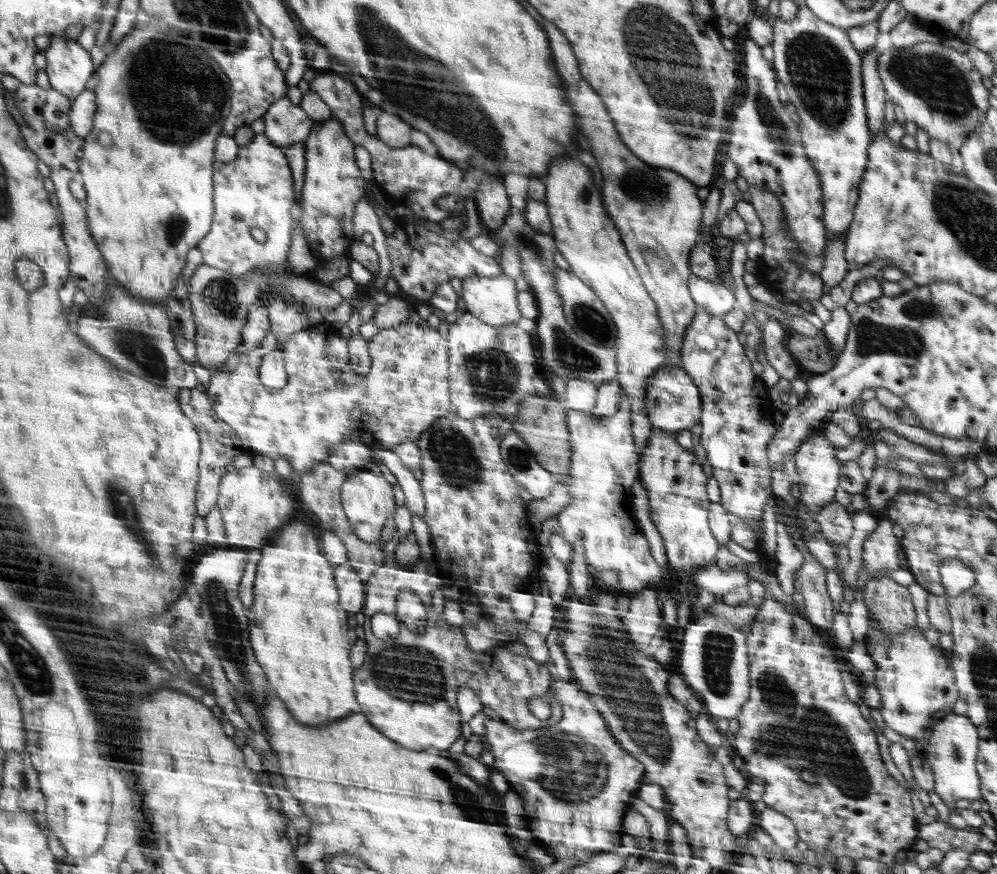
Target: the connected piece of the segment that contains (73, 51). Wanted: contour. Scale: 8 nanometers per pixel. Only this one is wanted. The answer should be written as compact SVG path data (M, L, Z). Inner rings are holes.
M64 32L49 36L52 43L44 53L49 62L46 71L51 85L66 96L78 99L96 72L90 49L84 48L79 39L66 37Z

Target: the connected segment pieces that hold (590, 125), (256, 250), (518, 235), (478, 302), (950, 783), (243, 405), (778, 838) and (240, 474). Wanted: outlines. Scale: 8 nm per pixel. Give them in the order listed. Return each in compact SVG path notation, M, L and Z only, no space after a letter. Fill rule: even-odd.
M542 22L542 26L550 36L550 44L554 44L554 62L558 64L562 84L566 84L570 102L574 104L578 126L586 136L590 146L589 152L601 170L602 199L605 208L609 210L610 217L617 224L617 229L623 236L625 247L641 275L645 288L657 303L661 323L665 328L665 349L668 357L668 363L665 365L681 367L685 332L698 311L697 303L688 290L688 278L691 277L690 272L693 272L689 256L696 244L702 216L703 202L696 196L696 190L699 188L698 186L692 188L692 184L685 176L644 162L626 148L618 131L614 130L612 118L608 120L608 110L602 98L582 80L568 40L560 34L560 30L554 24Z
M263 132L255 133L250 144L242 145L242 152L233 163L217 160L215 169L217 215L213 230L199 244L205 263L224 269L238 280L250 272L250 274L274 275L275 277L278 275L294 275L317 282L313 278L312 271L298 275L286 262L286 254L290 248L290 242L292 242L290 232L292 232L292 223L295 219L296 187L292 167L285 155L285 148L274 145ZM251 228L262 228L266 232L266 241L256 241L250 235Z
M516 207L510 208L510 213L506 217L506 221L502 221L499 230L496 230L498 237L500 237L505 243L510 243L522 262L526 262L528 266L528 272L532 277L534 286L531 292L536 296L538 314L537 320L531 324L539 340L540 347L542 347L542 365L546 367L546 370L550 370L552 374L556 374L562 380L569 381L570 379L580 379L593 382L596 386L602 386L609 383L611 380L617 380L617 354L615 349L609 349L606 347L599 347L597 344L592 344L586 341L583 337L577 335L575 329L569 325L568 319L566 319L564 313L564 301L561 300L560 293L557 292L556 272L560 269L554 262L553 256L556 251L556 242L552 236L548 236L545 232L534 229L534 226L530 226L529 220L525 216L525 212L520 214Z
M503 274L492 278L473 276L461 281L461 304L466 312L495 327L524 322L513 278Z
M947 714L936 724L926 726L928 746L924 758L933 772L935 793L946 802L981 799L981 779L977 772L979 733L976 725L966 715Z
M325 320L297 332L283 344L283 348L277 336L269 334L261 345L240 353L241 363L237 370L225 369L213 374L207 392L222 420L233 426L240 435L246 451L265 454L273 459L287 459L293 472L300 475L312 470L315 464L328 462L331 448L349 439L366 443L370 448L373 444L379 444L388 449L408 441L417 442L438 419L454 410L449 399L450 352L447 339L442 338L440 332L428 322L418 325L408 320L405 326L379 329L367 340L367 345L371 369L360 376L350 368L347 341L340 330ZM277 348L282 349L288 375L287 383L278 390L266 388L259 377L262 359Z
M766 807L760 811L760 817L755 822L757 828L762 828L764 832L770 834L774 843L787 852L794 849L800 838L798 837L796 825L785 813L778 812L773 808Z
M251 465L238 468L230 467L221 484L219 506L228 529L229 543L232 546L266 548L272 536L292 518L294 504L288 493L280 486L276 476L264 474L264 470Z

